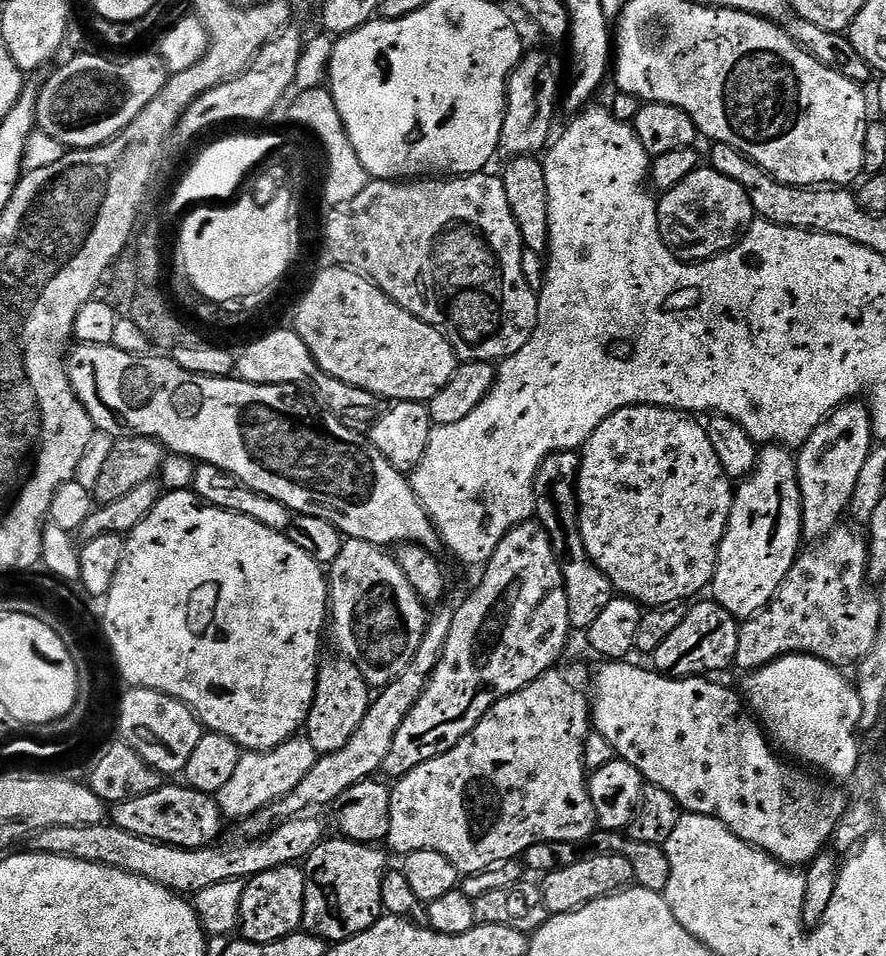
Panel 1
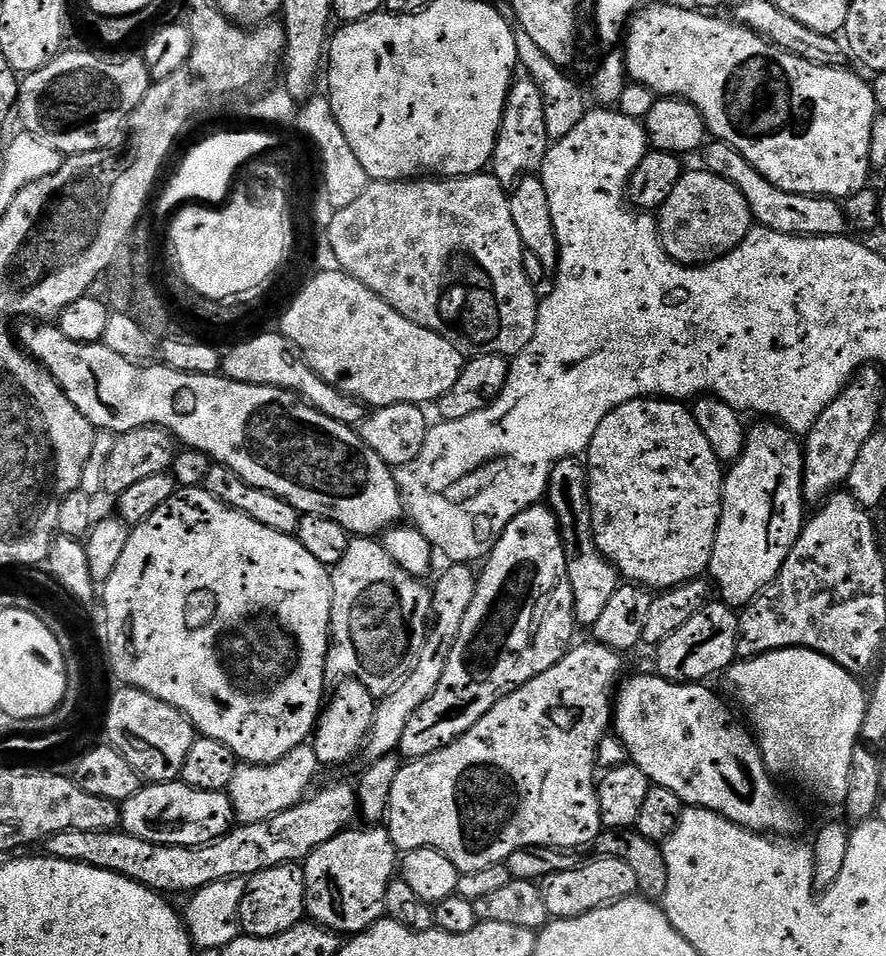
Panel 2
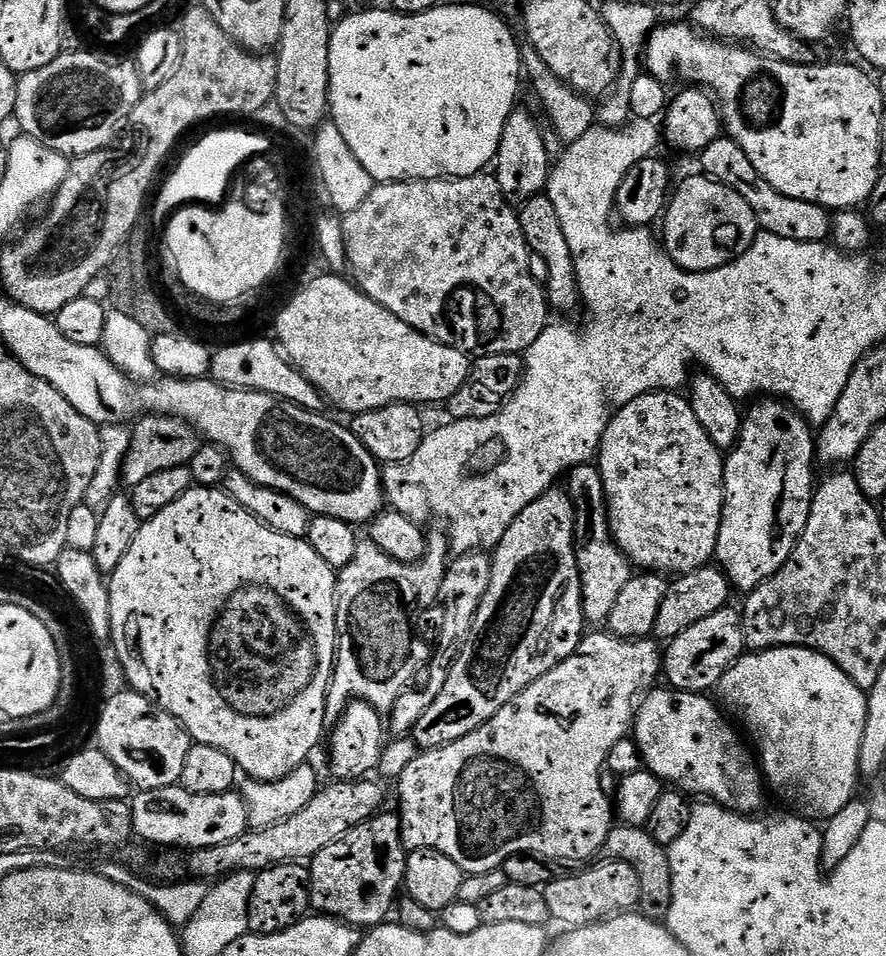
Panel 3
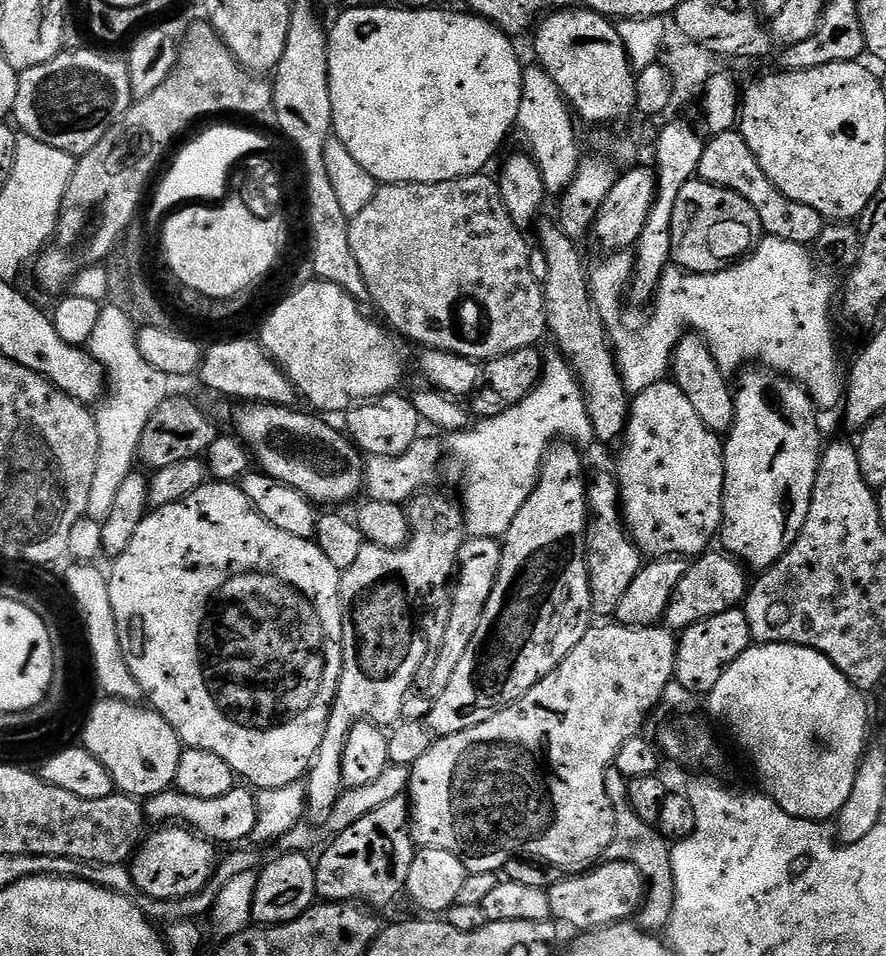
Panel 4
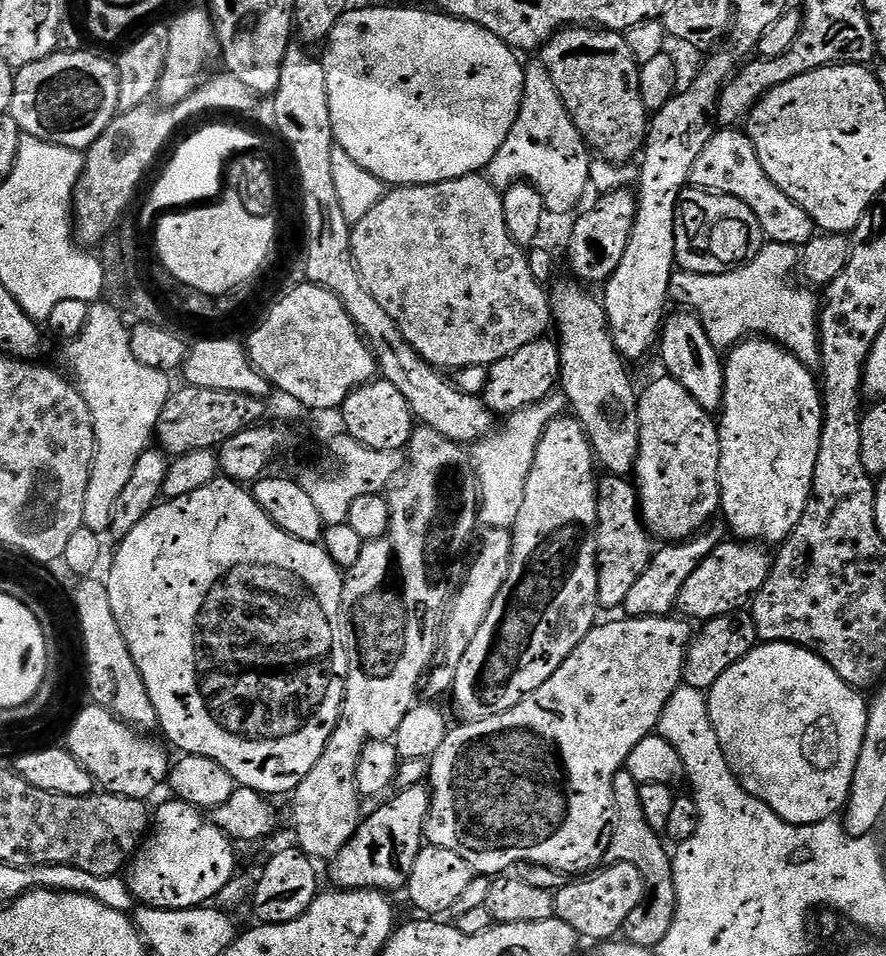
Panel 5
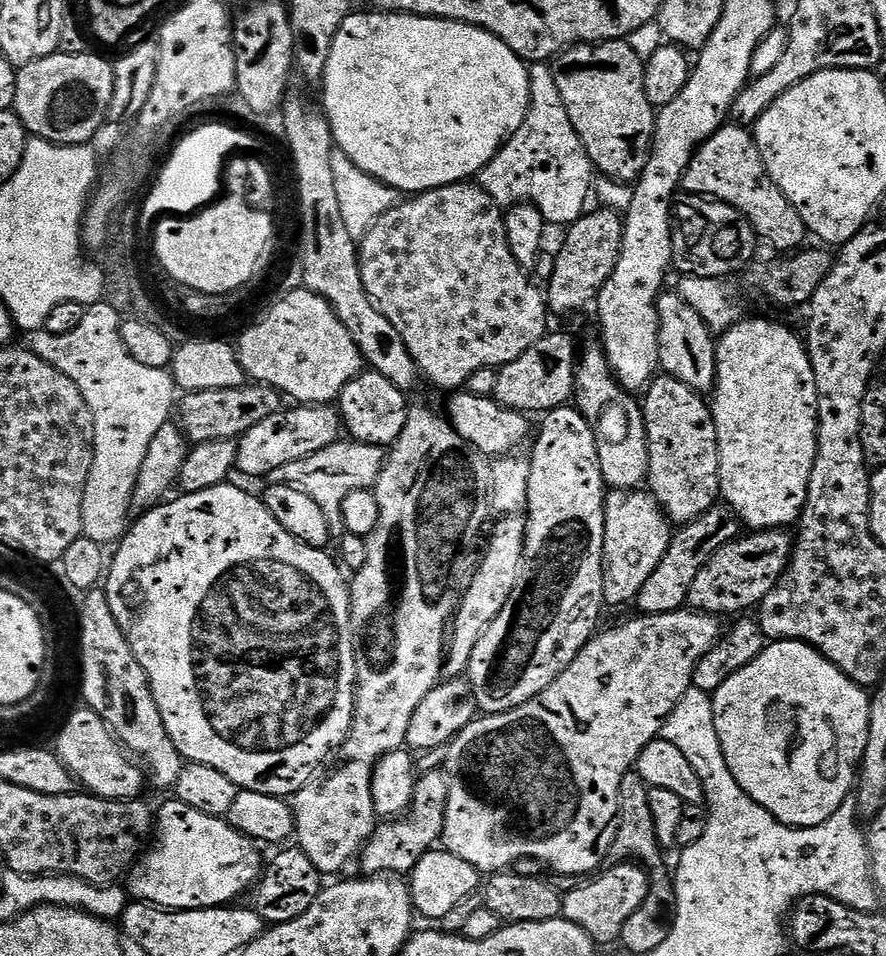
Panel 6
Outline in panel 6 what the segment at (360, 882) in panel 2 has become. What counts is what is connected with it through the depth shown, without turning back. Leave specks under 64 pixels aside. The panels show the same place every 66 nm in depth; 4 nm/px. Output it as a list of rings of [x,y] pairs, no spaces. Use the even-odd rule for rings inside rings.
[[[443,771],[419,773],[412,806],[399,818],[377,823],[372,837],[358,857],[358,865],[365,877],[385,874],[411,874],[414,866],[426,853],[437,847],[444,830],[444,814],[448,797],[448,777]]]

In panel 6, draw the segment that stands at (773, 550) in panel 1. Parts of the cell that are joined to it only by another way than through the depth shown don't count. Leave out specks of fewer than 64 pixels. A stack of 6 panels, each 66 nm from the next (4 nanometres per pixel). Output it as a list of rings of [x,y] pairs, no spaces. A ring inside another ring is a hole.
[[[741,318],[732,325],[731,328],[726,329],[719,339],[716,340],[716,387],[710,396],[710,407],[712,409],[712,417],[714,418],[714,426],[718,434],[718,458],[720,459],[720,494],[723,503],[727,504],[729,508],[735,512],[736,516],[741,522],[741,525],[748,530],[784,530],[789,526],[787,524],[795,525],[799,521],[800,515],[804,512],[804,503],[808,497],[808,487],[810,486],[810,470],[814,470],[814,458],[816,457],[816,435],[818,434],[818,386],[814,382],[814,370],[812,363],[808,357],[808,349],[805,341],[800,340],[787,328],[784,324],[779,324],[776,320],[747,320]]]

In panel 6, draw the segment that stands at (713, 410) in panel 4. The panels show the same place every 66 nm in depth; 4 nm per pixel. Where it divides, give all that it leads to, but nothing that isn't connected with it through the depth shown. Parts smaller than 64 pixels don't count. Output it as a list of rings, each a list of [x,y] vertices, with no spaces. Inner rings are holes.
[[[668,290],[656,302],[658,314],[658,342],[660,368],[663,375],[673,376],[678,382],[690,386],[695,392],[708,394],[716,387],[716,340],[714,333],[683,296]]]

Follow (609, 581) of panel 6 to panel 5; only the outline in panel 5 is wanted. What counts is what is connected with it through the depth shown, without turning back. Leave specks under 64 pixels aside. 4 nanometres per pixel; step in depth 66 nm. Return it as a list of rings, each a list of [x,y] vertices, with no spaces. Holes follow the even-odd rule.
[[[611,474],[601,475],[596,485],[596,501],[598,502],[598,522],[596,523],[598,602],[601,609],[620,610],[623,609],[626,594],[630,594],[634,582],[638,582],[646,566],[650,566],[654,540],[644,526],[640,514],[640,497],[631,479]]]

